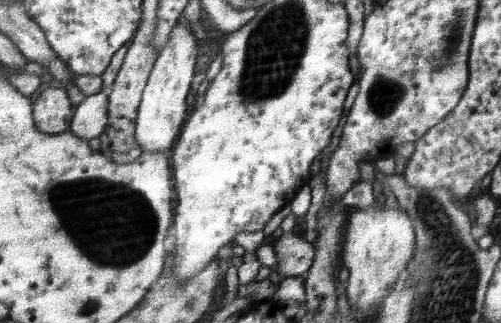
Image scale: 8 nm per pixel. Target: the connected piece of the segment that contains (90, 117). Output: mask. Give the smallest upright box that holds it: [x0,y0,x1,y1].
[69,87,111,141]

